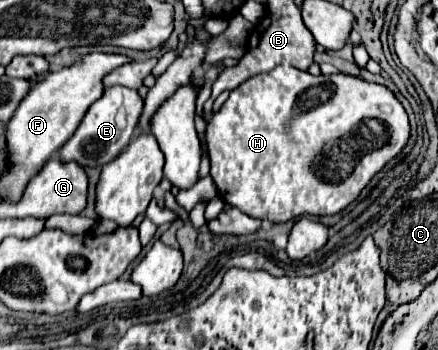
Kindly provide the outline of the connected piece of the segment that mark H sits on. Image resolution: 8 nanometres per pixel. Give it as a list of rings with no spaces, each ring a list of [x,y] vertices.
[[[284,64],[260,72],[234,88],[206,126],[210,174],[216,180],[220,198],[252,218],[276,224],[298,216],[342,212],[360,196],[370,180],[404,150],[408,140],[408,114],[386,86],[342,72],[312,76],[306,70],[296,70]]]

